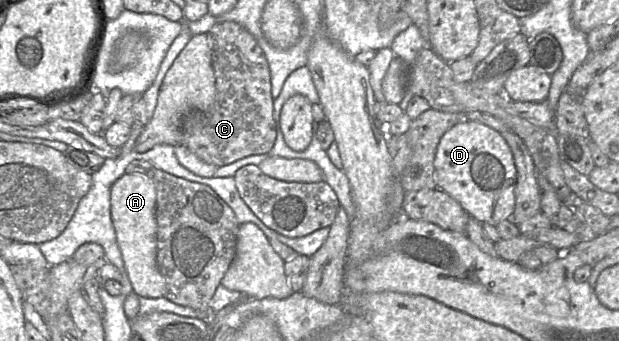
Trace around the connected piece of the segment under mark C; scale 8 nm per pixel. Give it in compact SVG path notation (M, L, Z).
M236 22L218 23L209 31L209 34L212 38L212 66L215 73L215 100L211 110L191 111L183 116L182 145L185 145L192 153L194 153L202 161L208 164L215 165L216 167L221 167L248 156L266 154L272 149L276 139L276 127L273 118L274 99L272 98L271 93L271 78L269 65L262 49L258 45L254 36Z

